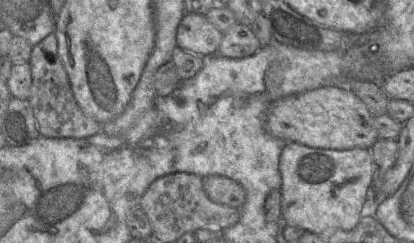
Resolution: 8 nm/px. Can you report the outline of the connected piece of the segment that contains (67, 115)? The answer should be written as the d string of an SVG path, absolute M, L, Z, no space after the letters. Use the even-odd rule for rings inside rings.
M54 33L32 47L29 65L32 84L28 100L33 108L39 136L84 139L100 133L104 124L87 116L74 98L68 74L58 55Z

